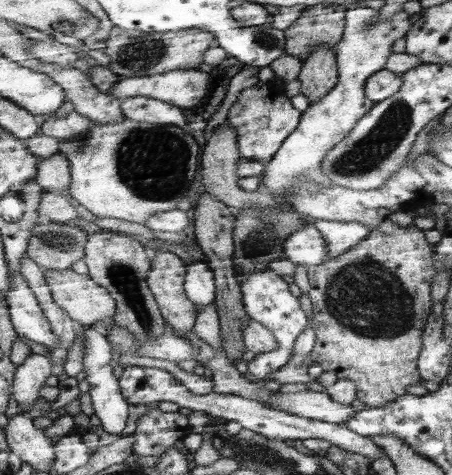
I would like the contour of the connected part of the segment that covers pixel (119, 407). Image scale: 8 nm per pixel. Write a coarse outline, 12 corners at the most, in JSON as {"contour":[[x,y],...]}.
{"contour":[[84,330],[83,371],[100,431],[120,434],[132,405],[114,377],[112,344]]}

